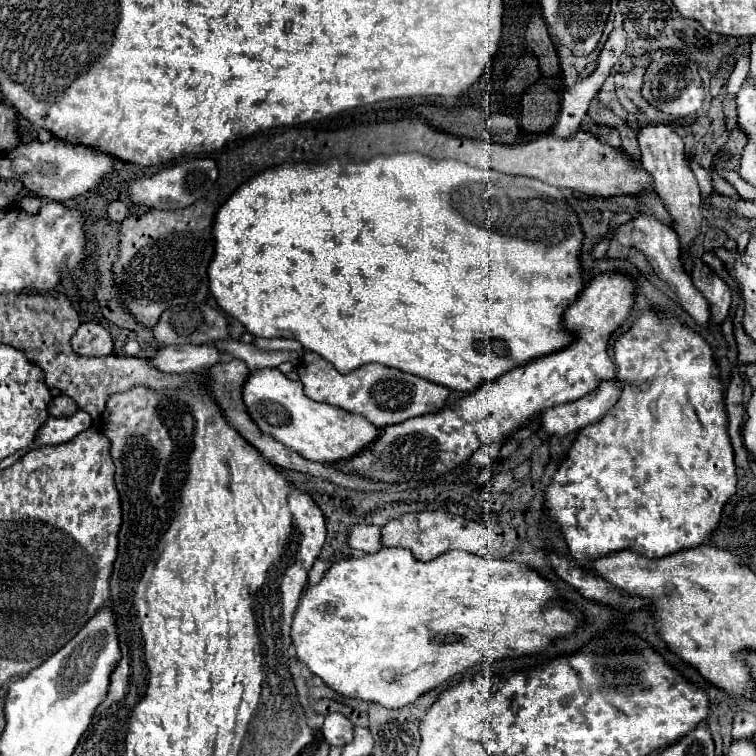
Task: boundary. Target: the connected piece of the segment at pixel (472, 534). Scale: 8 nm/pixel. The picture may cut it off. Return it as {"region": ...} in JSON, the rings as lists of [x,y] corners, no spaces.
{"region":[[[442,510],[436,512],[416,512],[416,514],[402,514],[382,526],[380,542],[382,546],[400,546],[408,548],[416,560],[432,560],[450,550],[464,550],[464,552],[478,552],[480,548],[488,546],[490,530],[478,524],[476,520],[468,520],[456,514],[448,514]]]}

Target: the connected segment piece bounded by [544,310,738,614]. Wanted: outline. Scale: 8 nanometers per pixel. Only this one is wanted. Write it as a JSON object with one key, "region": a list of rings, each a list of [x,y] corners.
{"region":[[[644,310],[638,316],[638,320],[634,322],[634,326],[616,340],[614,360],[616,360],[616,366],[618,366],[618,378],[624,382],[620,400],[608,410],[608,414],[604,414],[604,418],[600,418],[596,424],[588,424],[586,428],[582,428],[578,432],[578,438],[572,444],[566,460],[560,464],[558,472],[554,474],[552,484],[544,490],[544,500],[546,500],[544,506],[548,510],[548,516],[550,516],[552,522],[556,522],[562,538],[566,540],[568,552],[570,552],[570,556],[558,556],[552,550],[546,550],[546,556],[550,560],[550,568],[556,572],[556,576],[562,578],[566,584],[570,584],[582,598],[594,600],[594,602],[598,602],[602,606],[608,606],[608,608],[616,610],[616,612],[628,614],[628,612],[634,612],[634,610],[648,608],[650,598],[636,598],[636,596],[624,594],[614,584],[610,584],[610,582],[602,580],[600,576],[592,574],[590,570],[586,570],[586,562],[594,562],[594,560],[598,560],[602,556],[608,556],[608,554],[614,554],[614,552],[620,552],[620,550],[634,550],[636,554],[646,556],[646,558],[662,558],[662,556],[668,556],[672,552],[678,552],[682,548],[694,548],[694,546],[700,546],[700,544],[708,542],[710,536],[714,534],[714,530],[718,530],[720,516],[722,516],[722,510],[724,510],[726,502],[736,494],[738,478],[736,478],[736,466],[734,466],[734,452],[732,452],[732,446],[730,446],[728,432],[726,432],[728,416],[726,416],[726,408],[724,408],[724,386],[718,380],[718,366],[714,364],[712,350],[710,350],[710,346],[704,342],[704,338],[700,334],[696,334],[688,326],[680,324],[680,320],[672,318],[670,314],[656,312],[656,310]]]}

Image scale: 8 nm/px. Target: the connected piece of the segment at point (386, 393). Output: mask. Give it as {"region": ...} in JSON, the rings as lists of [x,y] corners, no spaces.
{"region":[[[308,350],[304,352],[304,358],[298,366],[298,378],[304,384],[304,394],[310,400],[326,402],[354,414],[362,414],[378,428],[400,424],[424,414],[436,414],[442,410],[444,400],[450,394],[450,390],[444,386],[382,364],[364,364],[348,374],[340,374],[330,362]]]}

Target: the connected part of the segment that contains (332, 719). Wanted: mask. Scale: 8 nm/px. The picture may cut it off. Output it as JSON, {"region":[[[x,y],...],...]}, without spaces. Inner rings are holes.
{"region":[[[334,712],[334,714],[326,716],[324,726],[322,726],[322,734],[330,746],[344,746],[344,744],[352,742],[354,726],[346,716]]]}

